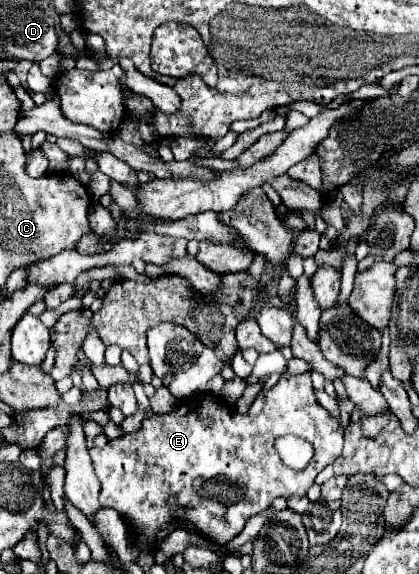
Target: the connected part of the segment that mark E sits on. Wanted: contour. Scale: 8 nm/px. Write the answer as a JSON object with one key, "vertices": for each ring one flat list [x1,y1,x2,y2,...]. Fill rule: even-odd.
{"vertices":[[304,372,280,378,278,384,266,392,266,404,256,418,232,414,220,398,202,392,182,400,182,404,170,414,154,414,142,424,140,430,110,440,104,448,94,446,90,450,90,458,98,480,102,482,100,506,118,510,128,522,130,536,136,540,152,546,158,542,158,532,174,524,184,524,214,542,230,542,244,530,248,518,270,506,276,496,290,498,300,492,306,496,318,472,340,456,342,434,344,432,340,424,316,400,310,372],[284,434,302,436,314,444,316,454,312,462,300,472,284,466,278,452,274,450,274,440]]}

